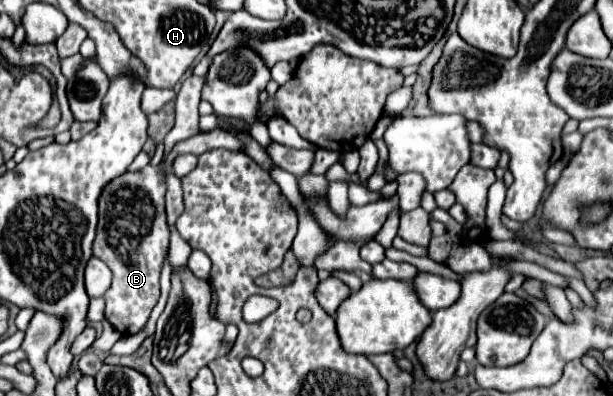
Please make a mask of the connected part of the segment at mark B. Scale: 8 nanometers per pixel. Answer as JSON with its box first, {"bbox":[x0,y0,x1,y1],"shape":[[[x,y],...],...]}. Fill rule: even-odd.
{"bbox":[93,129,241,333],"shape":[[[213,129],[209,133],[199,133],[199,135],[193,135],[189,139],[175,143],[175,147],[165,157],[165,161],[161,161],[157,165],[147,165],[143,171],[135,171],[135,173],[127,171],[105,185],[105,191],[101,193],[101,199],[99,199],[99,225],[97,225],[97,235],[93,241],[93,255],[99,257],[103,263],[107,263],[107,267],[113,271],[113,283],[111,283],[109,291],[103,295],[103,299],[105,299],[105,319],[113,327],[117,327],[117,331],[137,333],[145,325],[151,309],[155,307],[155,303],[159,299],[159,275],[161,275],[167,245],[169,245],[169,229],[167,229],[167,221],[165,221],[165,173],[173,171],[173,159],[177,159],[177,155],[205,153],[205,151],[217,149],[217,147],[241,151],[239,139],[235,139],[227,131]]]}

